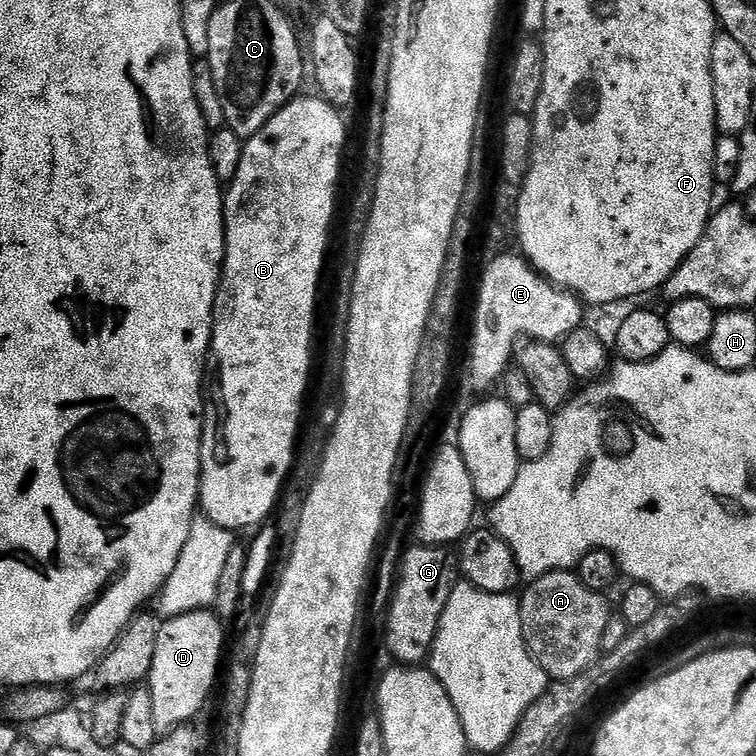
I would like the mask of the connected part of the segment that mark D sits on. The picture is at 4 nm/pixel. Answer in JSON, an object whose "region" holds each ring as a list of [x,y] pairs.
{"region":[[[212,610],[184,613],[161,623],[158,642],[154,646],[154,662],[146,681],[150,698],[154,701],[157,733],[172,732],[178,726],[195,721],[204,703],[211,698],[226,652],[223,623],[225,621]]]}

